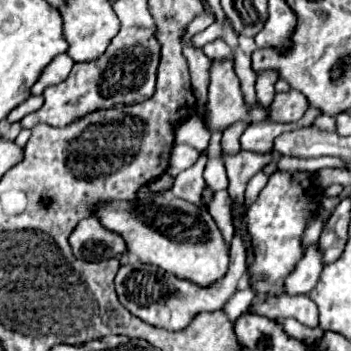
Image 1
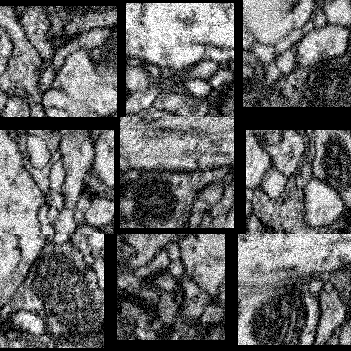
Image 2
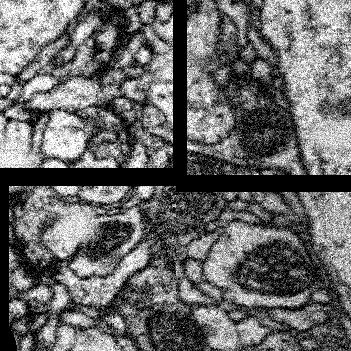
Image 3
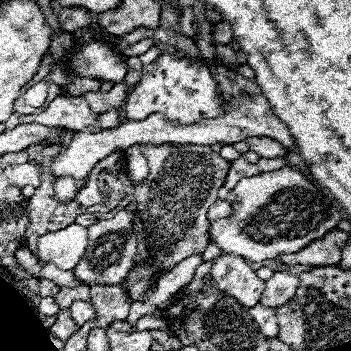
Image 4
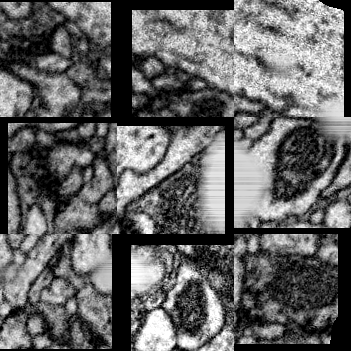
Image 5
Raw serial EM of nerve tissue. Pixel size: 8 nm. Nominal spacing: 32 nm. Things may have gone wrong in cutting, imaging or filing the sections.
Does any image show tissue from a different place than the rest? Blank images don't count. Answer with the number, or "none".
1

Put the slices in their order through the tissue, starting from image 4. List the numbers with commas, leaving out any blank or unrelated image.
4, 5, 2, 3

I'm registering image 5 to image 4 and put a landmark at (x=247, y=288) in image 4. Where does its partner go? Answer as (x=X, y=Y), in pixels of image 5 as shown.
(x=299, y=241)

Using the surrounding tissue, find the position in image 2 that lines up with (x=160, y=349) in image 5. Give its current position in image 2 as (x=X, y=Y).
(x=329, y=217)

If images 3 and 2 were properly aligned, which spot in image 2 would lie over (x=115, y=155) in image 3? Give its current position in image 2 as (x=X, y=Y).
(x=19, y=342)

